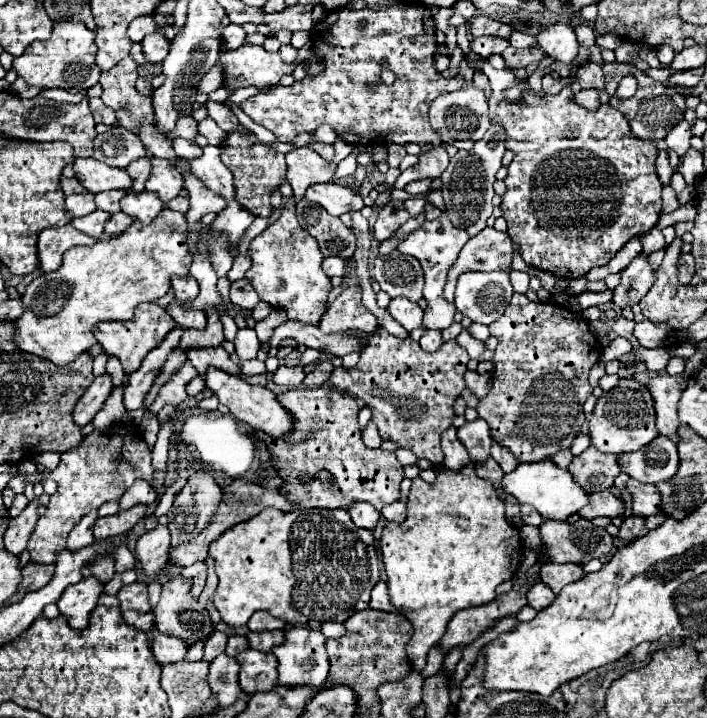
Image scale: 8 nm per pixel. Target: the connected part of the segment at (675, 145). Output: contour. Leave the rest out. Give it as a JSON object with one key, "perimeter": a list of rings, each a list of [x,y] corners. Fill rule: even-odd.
{"perimeter":[[[681,121],[679,125],[675,125],[669,131],[669,135],[665,137],[665,143],[667,143],[667,149],[675,151],[681,157],[691,147],[689,139],[691,139],[691,127],[689,127],[687,121]]]}

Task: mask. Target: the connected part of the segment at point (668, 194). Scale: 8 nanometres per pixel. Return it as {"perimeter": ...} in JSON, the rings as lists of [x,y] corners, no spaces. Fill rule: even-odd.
{"perimeter":[[[667,185],[663,187],[663,211],[673,211],[679,207],[679,201],[677,201],[677,193]]]}

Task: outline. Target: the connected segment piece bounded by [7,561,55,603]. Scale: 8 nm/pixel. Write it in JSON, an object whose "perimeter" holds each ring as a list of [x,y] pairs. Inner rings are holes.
{"perimeter":[[[29,561],[25,567],[23,567],[23,581],[17,589],[17,593],[13,595],[13,599],[9,599],[7,603],[17,603],[21,601],[21,597],[25,597],[29,591],[37,591],[41,589],[51,577],[53,577],[53,571],[55,571],[55,563],[33,563]]]}

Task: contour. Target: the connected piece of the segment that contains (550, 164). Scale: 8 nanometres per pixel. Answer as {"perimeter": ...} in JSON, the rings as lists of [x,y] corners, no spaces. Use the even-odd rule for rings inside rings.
{"perimeter":[[[485,63],[481,67],[481,71],[489,77],[489,85],[491,85],[491,91],[493,95],[489,97],[489,117],[495,119],[497,123],[501,123],[505,127],[505,145],[507,149],[511,149],[515,153],[511,165],[507,167],[507,177],[505,177],[505,185],[507,185],[507,191],[503,193],[503,201],[501,201],[501,211],[503,211],[503,219],[507,221],[507,235],[511,237],[513,243],[519,245],[519,251],[521,251],[521,257],[527,265],[531,267],[537,267],[541,271],[547,271],[559,279],[579,279],[583,275],[587,275],[593,267],[599,267],[599,265],[605,265],[629,239],[633,237],[641,237],[645,233],[649,233],[657,219],[659,219],[659,213],[661,213],[661,181],[655,173],[655,157],[657,157],[657,147],[651,145],[651,143],[645,143],[645,141],[639,141],[631,135],[631,129],[629,129],[629,123],[627,119],[617,111],[613,109],[611,105],[603,103],[599,105],[599,109],[585,109],[581,105],[575,105],[571,101],[573,93],[569,87],[563,87],[563,91],[559,95],[545,95],[545,97],[539,97],[535,95],[531,89],[529,93],[525,95],[523,103],[519,105],[511,105],[503,99],[503,89],[507,89],[507,79],[515,79],[515,75],[511,71],[497,71],[493,69],[489,63]]]}

